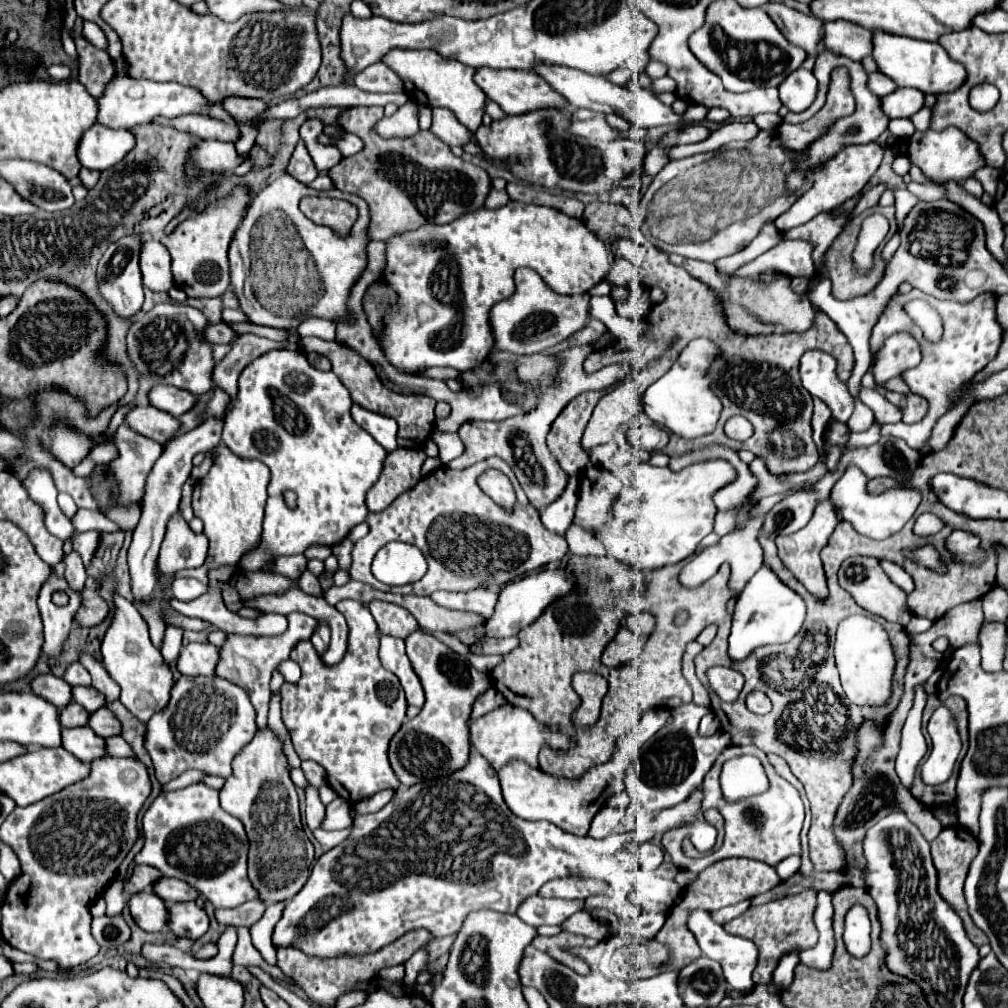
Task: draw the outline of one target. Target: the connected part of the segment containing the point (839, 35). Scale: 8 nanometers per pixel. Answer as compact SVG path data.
M845 20L825 22L825 46L841 56L851 60L863 60L873 52L873 32Z

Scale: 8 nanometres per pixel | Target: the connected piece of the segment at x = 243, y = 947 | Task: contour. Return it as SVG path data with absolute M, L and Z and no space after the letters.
M239 928L239 942L235 948L235 956L233 956L233 964L241 964L241 966L259 966L273 978L284 980L290 984L297 986L297 983L285 976L278 966L269 966L261 954L255 950L255 946L251 944L251 936L249 936L249 928Z

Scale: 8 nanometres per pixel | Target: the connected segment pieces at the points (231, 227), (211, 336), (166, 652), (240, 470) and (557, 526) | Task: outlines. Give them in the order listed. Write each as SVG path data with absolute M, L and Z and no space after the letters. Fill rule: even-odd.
M239 184L229 192L229 196L209 204L203 212L181 222L173 234L161 238L161 242L167 246L173 258L175 286L181 288L189 298L221 296L229 288L227 250L249 202L251 202L249 188Z
M211 324L207 326L205 330L205 338L211 342L211 344L229 344L231 340L237 338L237 332L229 326L229 324Z
M170 625L166 626L165 635L160 651L164 660L168 664L170 664L179 656L179 653L183 647L183 632L183 629L180 627L174 627Z
M225 444L217 446L215 464L207 472L207 476L197 482L191 500L195 516L203 520L203 534L209 538L209 554L203 566L193 570L180 570L175 574L175 578L197 578L203 584L209 584L209 570L221 566L237 566L237 562L249 550L255 550L259 546L269 478L269 468L259 460L245 460L235 456Z
M577 476L569 478L569 484L565 488L565 492L547 508L543 508L539 512L541 522L547 530L565 536L567 528L573 522L573 512L575 512L575 504L577 504Z

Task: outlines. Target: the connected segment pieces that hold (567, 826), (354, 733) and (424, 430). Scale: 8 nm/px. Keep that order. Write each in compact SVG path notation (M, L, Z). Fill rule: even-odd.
M623 736L617 742L617 752L613 754L613 760L585 772L581 776L581 780L551 778L549 774L545 774L537 768L529 768L525 762L517 762L517 760L509 762L509 766L503 766L497 772L497 776L501 782L505 804L509 806L509 810L515 816L519 816L523 820L547 820L547 822L559 826L561 830L567 830L577 836L585 836L589 832L593 816L601 810L603 802L609 796L611 797L607 800L607 806L621 808L628 806L631 803L630 798L637 795L639 777L628 779L628 787L625 788L625 770L635 760L635 756L637 756L635 738ZM607 776L613 776L613 778L607 778ZM617 792L621 793L617 794Z
M341 600L335 606L349 622L349 646L345 658L337 666L325 666L317 656L315 648L309 642L299 642L291 660L301 666L301 678L297 684L285 682L281 686L281 708L283 708L283 724L291 732L291 740L295 752L301 760L315 760L327 770L329 786L347 802L359 802L369 798L385 788L399 788L399 780L389 764L387 748L399 726L403 724L403 708L407 708L399 678L385 670L379 662L379 630L377 622L373 622L371 612L355 600Z
M304 337L301 338L301 345L303 350L309 352L319 352L325 358L331 360L331 370L339 376L341 384L349 390L351 400L355 404L359 404L365 410L371 412L379 412L385 416L391 416L397 420L399 424L399 444L403 448L421 448L423 442L429 438L433 426L435 426L435 400L429 396L421 396L421 394L397 394L393 390L389 390L387 386L379 386L379 378L377 372L373 370L371 362L361 358L361 354L357 354L355 350L349 350L349 346L343 346L335 341L325 341L317 337Z

